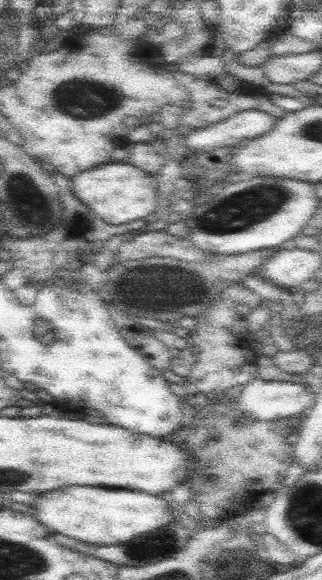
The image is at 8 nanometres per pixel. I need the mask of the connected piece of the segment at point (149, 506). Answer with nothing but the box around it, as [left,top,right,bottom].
[31,487,183,545]

